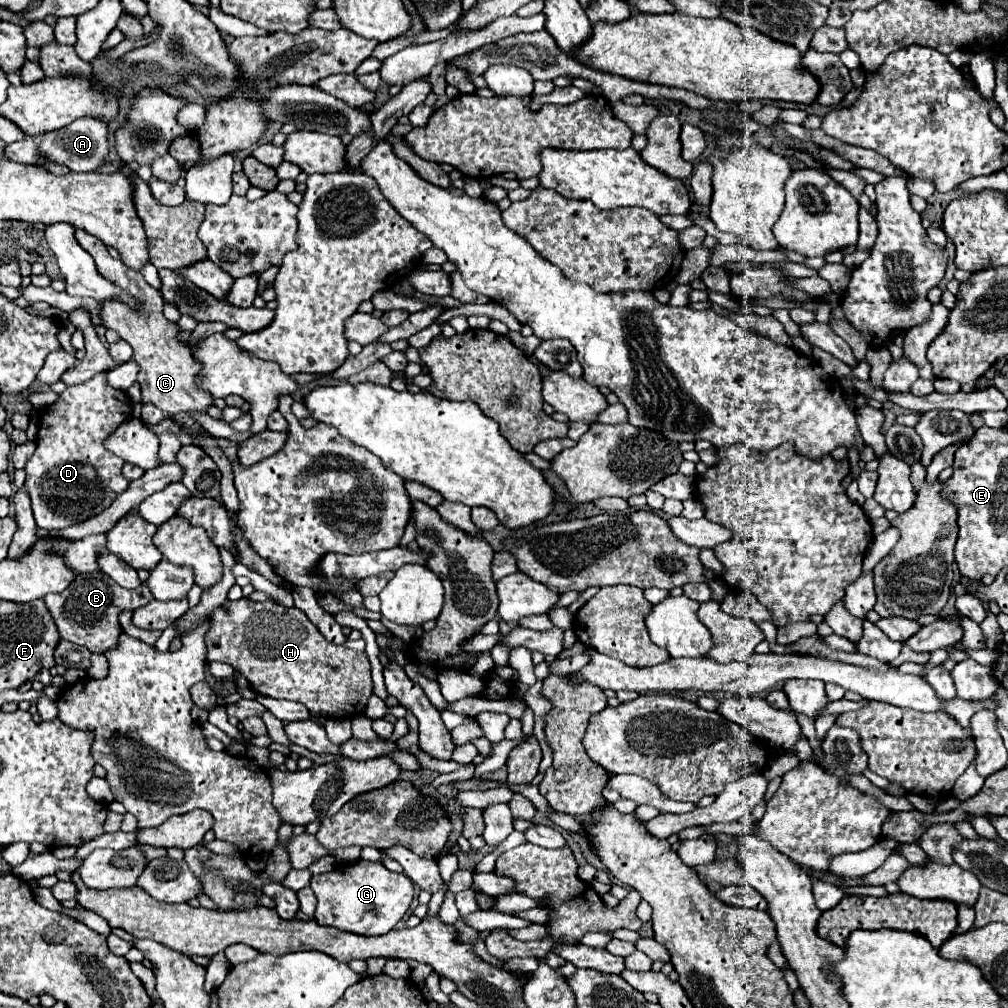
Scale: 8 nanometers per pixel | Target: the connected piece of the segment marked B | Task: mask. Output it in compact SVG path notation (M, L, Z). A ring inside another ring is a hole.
M104 572L78 574L74 578L74 584L70 584L64 592L48 594L44 598L46 608L54 616L54 624L58 624L60 638L86 646L90 652L98 652L98 654L102 654L102 652L114 648L114 644L118 644L118 634L122 632L120 624L118 624L118 614L124 608L136 610L150 600L152 600L152 594L146 584L142 584L136 590L126 590L126 588L114 584L114 580L110 580L110 576L106 576Z

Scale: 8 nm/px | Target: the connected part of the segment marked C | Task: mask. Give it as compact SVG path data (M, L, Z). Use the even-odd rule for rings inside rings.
M78 228L76 240L88 254L92 254L98 272L106 280L112 280L118 288L122 288L126 294L134 296L142 304L142 308L130 308L130 304L122 304L120 300L106 300L106 304L100 304L102 326L108 330L116 330L120 338L130 342L130 346L134 348L132 360L140 366L138 382L142 386L142 402L152 402L166 414L206 410L212 404L212 398L208 392L194 384L194 378L200 372L202 364L198 364L194 356L190 356L190 348L186 348L186 344L178 344L178 340L174 340L174 324L168 322L162 314L164 302L160 292L152 288L138 270L132 270L124 266L120 260L112 258L106 246L96 236L90 236L86 234L86 230Z

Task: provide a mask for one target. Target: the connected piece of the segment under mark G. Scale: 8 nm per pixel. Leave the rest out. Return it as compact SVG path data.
M368 860L338 864L326 874L312 876L310 888L318 898L318 908L314 914L318 924L342 928L346 932L358 932L364 936L378 936L394 930L414 898L412 880L408 880L404 874L390 872L382 862Z

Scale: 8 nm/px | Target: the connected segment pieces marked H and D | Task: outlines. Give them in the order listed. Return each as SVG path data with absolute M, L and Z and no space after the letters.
M248 598L242 600L228 600L212 612L210 630L206 632L206 646L208 646L208 660L218 660L232 664L238 668L250 682L252 690L282 700L296 700L302 702L312 716L326 716L326 718L356 718L364 712L366 702L372 694L372 678L370 678L370 662L364 652L354 652L344 646L336 646L328 642L318 628L302 614L296 606L284 608L274 600L266 602L252 602Z
M98 374L88 382L66 388L60 400L48 406L46 414L40 412L36 452L24 466L38 528L58 530L98 516L128 488L128 480L120 472L124 460L108 452L102 440L128 418L130 410L132 402L126 392L106 386L104 376Z

